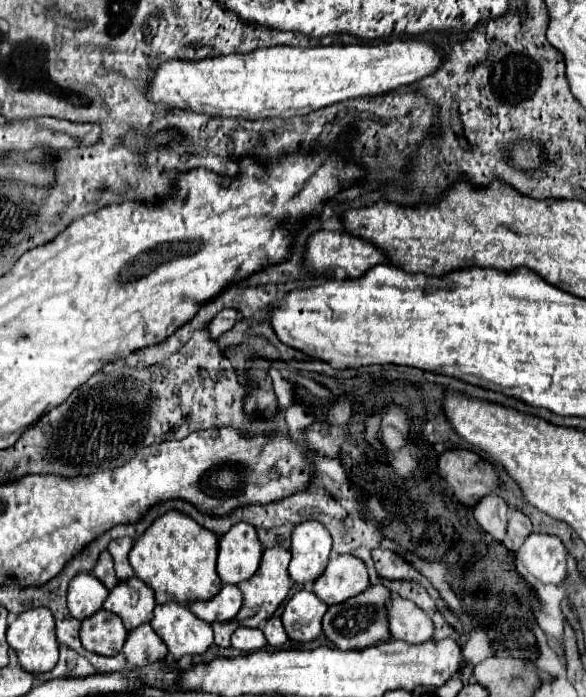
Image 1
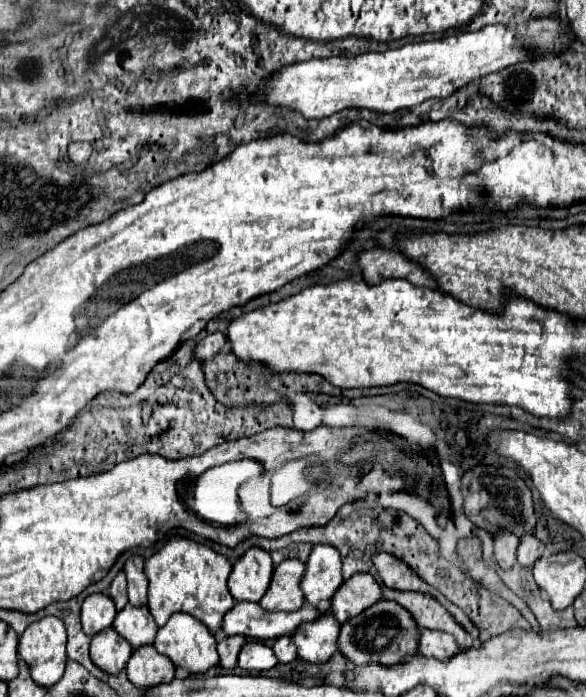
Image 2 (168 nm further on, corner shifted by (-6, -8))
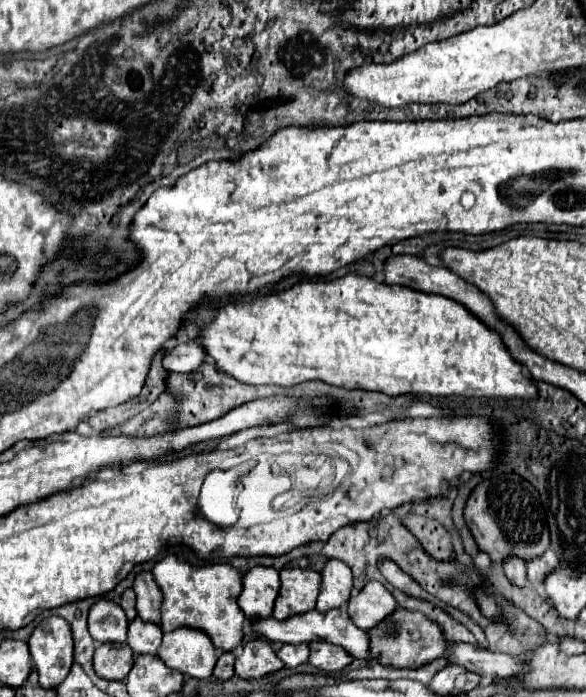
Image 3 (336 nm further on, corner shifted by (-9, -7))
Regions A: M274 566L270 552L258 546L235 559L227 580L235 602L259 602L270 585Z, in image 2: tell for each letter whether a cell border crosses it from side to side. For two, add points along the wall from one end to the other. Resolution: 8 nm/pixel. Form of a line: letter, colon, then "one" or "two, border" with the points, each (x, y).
A: one

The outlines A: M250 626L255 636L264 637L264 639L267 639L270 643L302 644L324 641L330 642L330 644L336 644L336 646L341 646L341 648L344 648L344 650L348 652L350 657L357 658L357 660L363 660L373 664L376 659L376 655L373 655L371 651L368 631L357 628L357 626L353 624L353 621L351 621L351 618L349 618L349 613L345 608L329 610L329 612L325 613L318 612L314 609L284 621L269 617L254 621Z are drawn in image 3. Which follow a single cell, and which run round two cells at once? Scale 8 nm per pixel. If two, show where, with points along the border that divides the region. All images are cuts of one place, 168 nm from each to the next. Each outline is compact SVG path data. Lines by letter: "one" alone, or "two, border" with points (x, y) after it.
A: one

